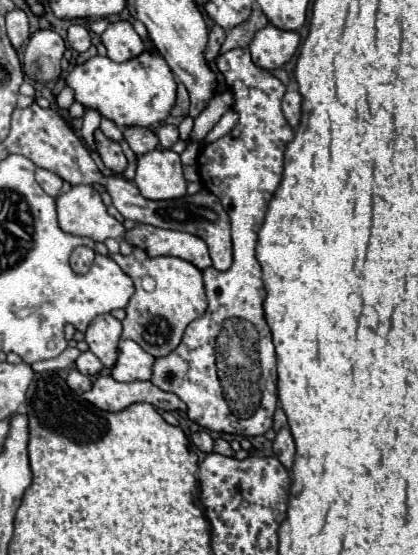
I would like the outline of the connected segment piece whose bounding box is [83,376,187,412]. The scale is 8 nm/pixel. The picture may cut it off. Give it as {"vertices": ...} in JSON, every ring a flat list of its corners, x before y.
{"vertices":[[99,376,91,390,83,392,83,398,91,402,93,406,107,410,107,412,119,412,131,404,147,402,159,410,185,410,185,402,177,398,171,392,163,392,155,388,151,382,115,382,111,376]]}

